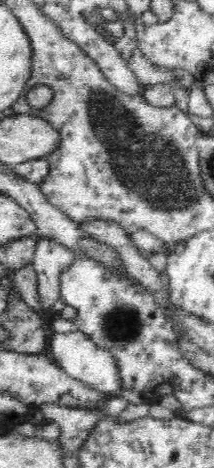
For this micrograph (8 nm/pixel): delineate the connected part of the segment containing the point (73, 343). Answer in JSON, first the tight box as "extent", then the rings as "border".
{"extent":[50,330,118,396],"border":[[[79,330],[68,334],[55,332],[51,341],[50,355],[55,364],[65,373],[88,384],[91,389],[110,394],[110,396],[118,394],[117,370],[110,353],[95,347],[93,342]]]}

